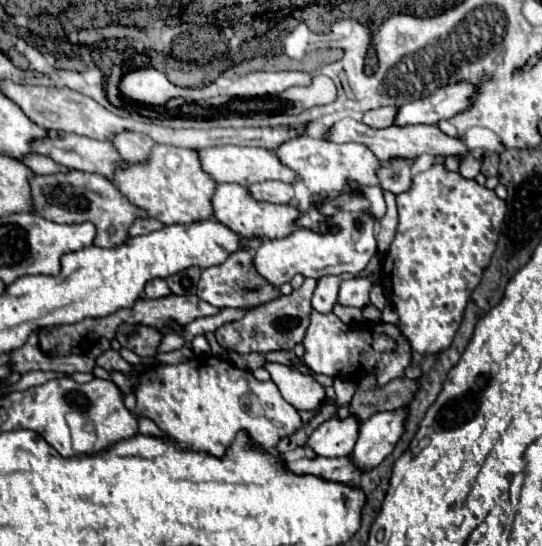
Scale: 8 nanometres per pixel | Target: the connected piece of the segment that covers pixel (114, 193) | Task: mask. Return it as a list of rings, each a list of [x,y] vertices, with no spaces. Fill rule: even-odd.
[[[71,170],[69,174],[33,176],[31,194],[33,194],[35,212],[51,222],[59,222],[59,224],[79,224],[85,220],[93,222],[97,228],[95,246],[103,246],[103,248],[113,248],[115,244],[123,244],[123,240],[127,238],[127,228],[135,220],[147,216],[147,212],[131,204],[111,180],[79,170]]]

